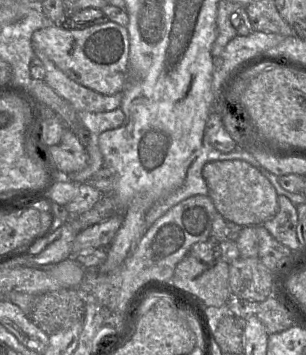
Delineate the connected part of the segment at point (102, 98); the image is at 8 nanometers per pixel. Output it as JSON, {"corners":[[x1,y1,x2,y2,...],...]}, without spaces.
{"corners":[[40,50,35,51,43,63,46,75,44,81,62,98,69,101,78,112,105,112,120,107,123,93,103,95,78,84,64,74]]}

